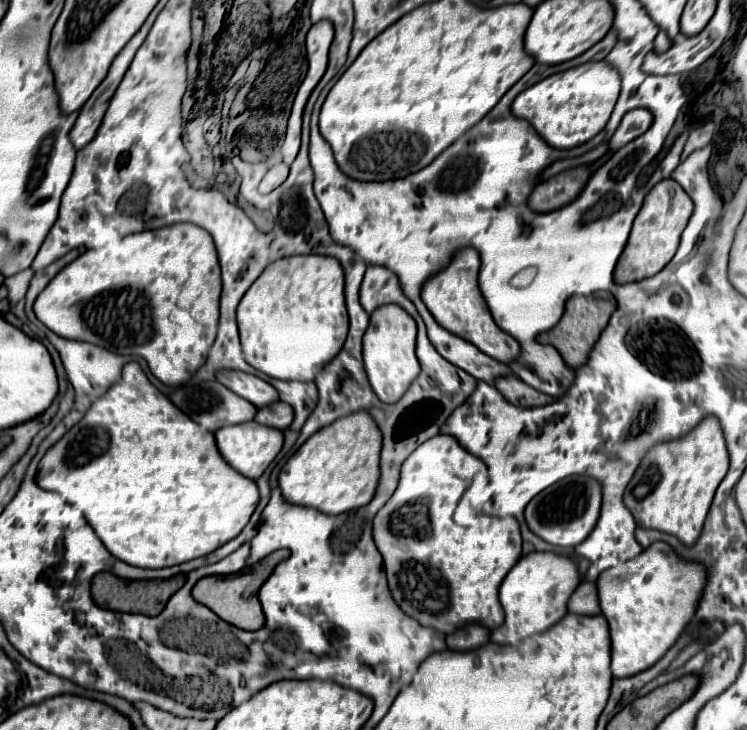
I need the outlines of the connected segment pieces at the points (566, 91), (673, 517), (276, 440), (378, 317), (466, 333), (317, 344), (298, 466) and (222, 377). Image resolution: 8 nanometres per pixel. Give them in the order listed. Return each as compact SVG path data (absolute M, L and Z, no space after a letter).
M587 61L563 73L549 75L539 83L527 87L515 97L511 111L515 113L515 117L527 119L551 147L571 149L579 143L589 141L605 127L617 103L619 89L621 79L617 69L613 69L605 61Z
M713 415L705 417L687 435L669 443L659 443L645 455L625 489L625 497L631 497L629 511L639 527L665 531L685 545L693 545L703 529L715 489L723 481L727 469L729 453L721 425Z
M257 421L223 427L223 429L215 431L215 439L217 439L217 447L219 447L223 459L233 469L237 469L239 473L243 473L245 477L255 479L255 481L263 475L263 471L271 465L271 461L277 457L277 453L283 447L283 433L279 429L259 425Z
M387 303L371 313L369 327L363 335L363 361L369 383L383 403L399 401L399 397L403 397L407 387L421 371L419 361L415 357L415 337L417 337L415 319L399 305Z
M467 247L467 249L457 251L453 261L423 285L423 293L421 293L423 303L427 305L431 315L439 321L439 325L443 325L447 331L471 341L483 353L487 353L489 357L493 357L501 363L513 363L519 357L521 347L511 335L501 331L497 327L497 323L493 321L489 307L477 285L479 263L481 261L479 261L479 255L475 249Z
M291 255L267 265L247 289L237 307L237 325L245 361L257 371L275 379L313 381L319 369L329 363L343 347L347 327L343 281L345 277L339 261L327 255Z
M357 411L313 433L283 465L279 487L289 503L339 515L367 505L379 485L381 431L369 411Z
M219 371L217 381L239 393L243 399L251 401L255 407L265 407L279 401L279 393L273 385L243 371Z

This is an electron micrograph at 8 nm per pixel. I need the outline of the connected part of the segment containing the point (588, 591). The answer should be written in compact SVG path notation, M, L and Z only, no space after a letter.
M583 581L575 593L569 599L569 613L579 615L599 615L599 597L597 597L597 585L591 581Z

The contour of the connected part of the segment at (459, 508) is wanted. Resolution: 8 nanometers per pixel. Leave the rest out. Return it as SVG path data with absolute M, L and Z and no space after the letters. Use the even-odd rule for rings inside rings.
M435 435L435 437L431 437L429 441L421 443L421 445L405 459L405 463L403 463L403 467L401 467L401 481L399 481L397 491L395 491L393 497L385 503L385 507L379 509L379 513L377 513L375 519L373 519L373 539L375 539L375 545L377 545L377 549L381 551L383 561L385 561L391 595L393 595L393 599L397 601L397 605L399 605L407 615L411 615L413 619L417 619L421 625L433 627L433 629L437 629L437 631L441 631L441 633L453 633L459 625L465 625L465 623L471 623L471 621L475 621L475 623L485 623L485 627L489 627L489 629L495 629L495 627L499 627L499 625L503 623L505 613L503 613L501 603L499 603L499 585L501 585L501 581L505 579L505 575L509 573L509 569L511 569L511 567L519 561L519 557L521 557L521 533L519 533L519 523L517 523L515 517L511 517L511 515L497 515L497 513L494 512L495 508L497 507L495 507L495 503L493 503L493 485L491 485L491 479L489 479L489 469L485 467L485 463L483 463L479 457L467 453L467 451L455 441L455 437L451 437L451 435ZM425 521L427 521L427 525L429 525L429 537L427 537L427 539L419 539L419 529L421 529L419 523L425 523Z

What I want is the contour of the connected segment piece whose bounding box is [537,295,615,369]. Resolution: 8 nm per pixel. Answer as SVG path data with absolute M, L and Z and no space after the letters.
M573 295L573 297L567 301L567 305L565 305L565 313L563 313L561 321L559 321L553 329L541 333L541 335L537 337L537 341L539 341L539 343L549 343L549 345L557 347L559 353L563 355L565 363L567 363L569 367L577 369L579 365L583 365L583 363L587 361L589 351L593 349L593 345L595 345L595 341L599 339L601 331L607 327L609 317L611 317L613 311L615 311L615 301L613 301L611 297L597 297L597 295L583 297L583 295Z

